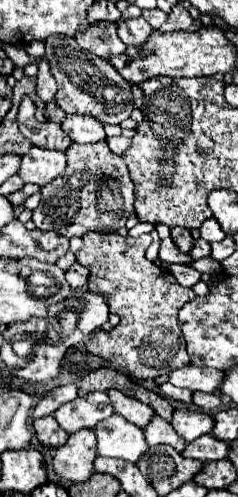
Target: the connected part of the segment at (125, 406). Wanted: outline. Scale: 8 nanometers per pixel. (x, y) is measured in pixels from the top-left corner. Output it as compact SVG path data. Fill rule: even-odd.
M111 389L111 391L107 391L107 395L111 397L115 413L125 417L127 421L135 423L141 429L145 429L149 425L149 421L153 419L153 415L155 415L149 405L145 405L145 403L133 399L133 397L127 397L125 393L119 393L119 391Z

